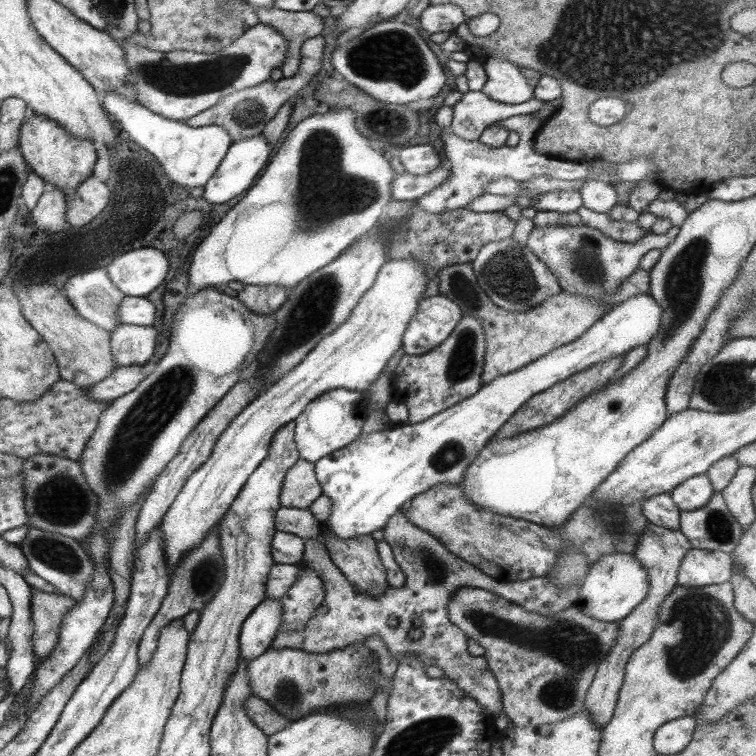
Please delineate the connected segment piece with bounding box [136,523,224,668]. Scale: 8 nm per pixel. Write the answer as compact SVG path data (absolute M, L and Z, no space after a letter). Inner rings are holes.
M215 523L191 550L184 552L178 558L176 567L172 570L172 575L168 580L168 587L160 607L145 627L140 638L136 652L138 668L148 664L149 659L153 656L161 628L171 621L180 620L191 610L200 611L205 608L206 603L214 597L214 594L217 594L224 570L220 538L218 537L219 529L219 523Z

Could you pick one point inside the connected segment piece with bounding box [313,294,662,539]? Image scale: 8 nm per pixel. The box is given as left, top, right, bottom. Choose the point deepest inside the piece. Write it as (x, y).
(367, 481)

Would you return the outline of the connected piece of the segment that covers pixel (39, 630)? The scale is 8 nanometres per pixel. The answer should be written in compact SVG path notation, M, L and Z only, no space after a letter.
M31 589L31 620L34 624L32 649L35 656L47 658L58 641L63 615L76 600L60 593L43 592Z

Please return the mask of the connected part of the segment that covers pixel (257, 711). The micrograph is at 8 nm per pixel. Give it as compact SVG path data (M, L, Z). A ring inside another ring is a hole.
M255 696L249 697L243 703L243 710L245 710L249 720L267 737L281 731L289 724L289 720L285 720L283 716L279 716L269 704Z

